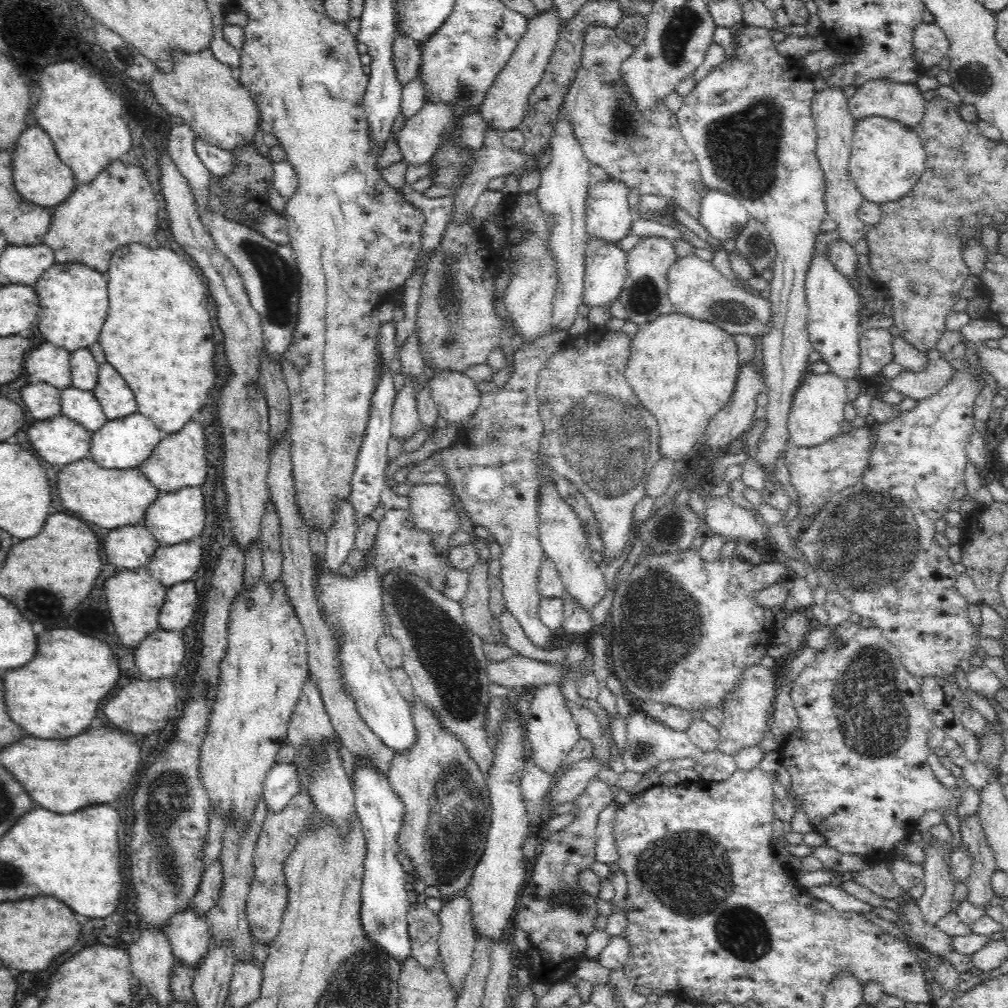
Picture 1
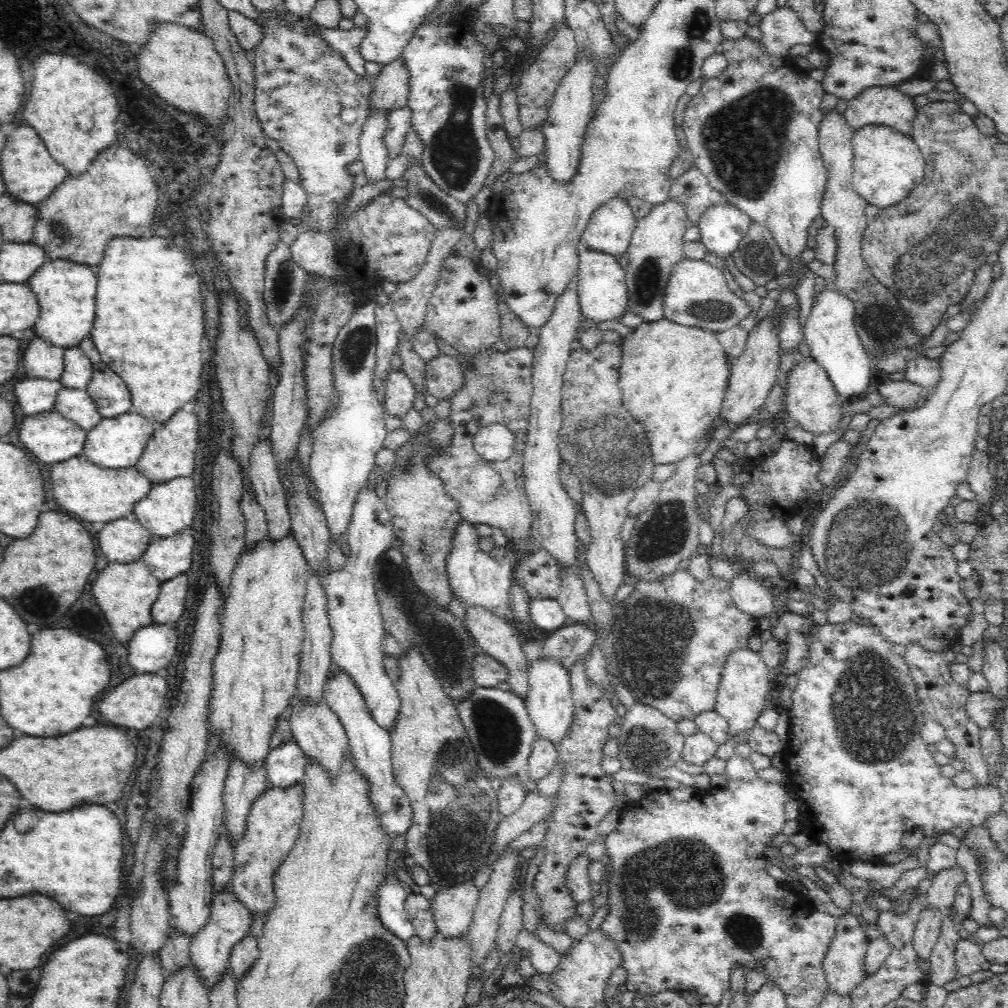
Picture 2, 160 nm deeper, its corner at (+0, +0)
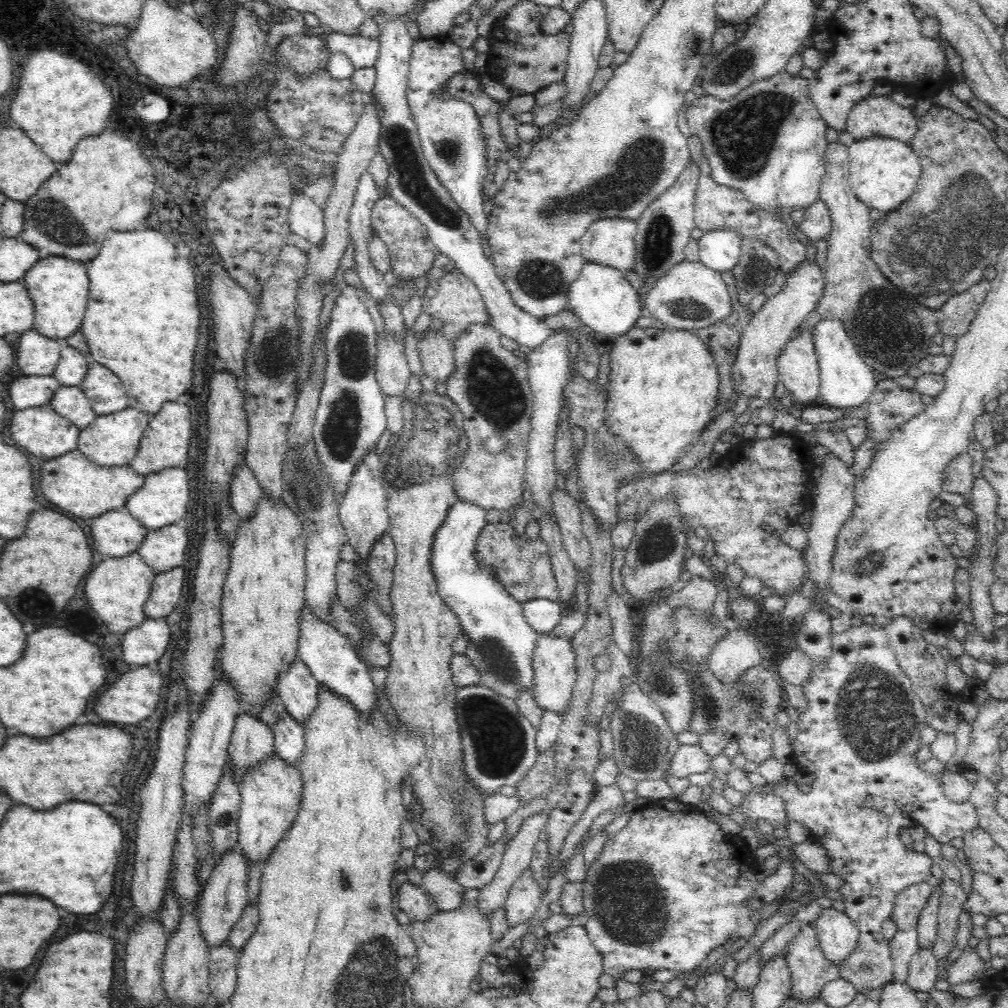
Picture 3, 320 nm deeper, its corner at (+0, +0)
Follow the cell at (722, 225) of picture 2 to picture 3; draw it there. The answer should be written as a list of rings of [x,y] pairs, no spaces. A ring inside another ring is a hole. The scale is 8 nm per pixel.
[[[716,229],[704,233],[697,241],[699,262],[719,272],[730,272],[740,260],[741,239],[736,232]]]

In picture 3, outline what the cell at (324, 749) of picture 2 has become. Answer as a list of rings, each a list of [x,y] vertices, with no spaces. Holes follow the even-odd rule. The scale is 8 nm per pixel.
[[[297,656],[291,668],[277,678],[276,693],[292,719],[302,724],[316,708],[319,685],[309,667]]]

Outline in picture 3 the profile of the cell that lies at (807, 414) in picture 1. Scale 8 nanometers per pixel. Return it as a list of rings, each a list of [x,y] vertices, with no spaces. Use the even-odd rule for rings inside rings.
[[[813,328],[793,334],[776,358],[778,378],[792,392],[792,400],[799,407],[819,406],[816,401],[819,396],[819,362],[813,334]]]

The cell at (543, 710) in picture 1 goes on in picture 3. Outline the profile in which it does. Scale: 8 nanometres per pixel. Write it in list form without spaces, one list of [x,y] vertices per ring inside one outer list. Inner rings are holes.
[[[544,633],[539,636],[534,652],[534,696],[542,712],[552,711],[562,715],[569,709],[573,687],[577,680],[576,651],[571,643],[572,637]]]

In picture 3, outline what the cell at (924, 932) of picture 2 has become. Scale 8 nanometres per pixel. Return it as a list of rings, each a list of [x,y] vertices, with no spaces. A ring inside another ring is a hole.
[[[917,950],[911,957],[906,983],[914,992],[930,992],[937,980],[938,963],[933,950]]]

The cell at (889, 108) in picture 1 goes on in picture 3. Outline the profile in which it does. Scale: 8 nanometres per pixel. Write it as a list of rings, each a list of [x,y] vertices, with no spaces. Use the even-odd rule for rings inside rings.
[[[888,95],[877,97],[865,97],[848,113],[845,122],[845,131],[849,132],[854,140],[865,139],[872,135],[884,135],[910,144],[917,131],[917,118],[906,108]]]

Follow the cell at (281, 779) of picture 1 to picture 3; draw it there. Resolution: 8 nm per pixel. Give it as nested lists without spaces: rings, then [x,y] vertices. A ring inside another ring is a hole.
[[[284,708],[278,722],[271,729],[273,733],[273,750],[286,764],[294,764],[304,748],[304,730],[302,724]]]

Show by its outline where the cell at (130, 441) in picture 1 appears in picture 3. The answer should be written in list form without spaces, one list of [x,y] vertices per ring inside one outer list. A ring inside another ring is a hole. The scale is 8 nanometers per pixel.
[[[128,406],[124,410],[110,415],[97,416],[92,424],[81,430],[77,439],[77,448],[88,461],[104,467],[122,467],[129,465],[136,457],[140,438],[147,430],[151,415]]]

